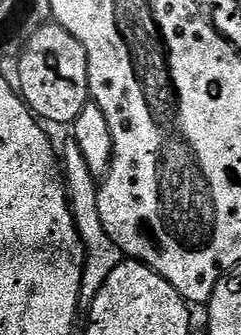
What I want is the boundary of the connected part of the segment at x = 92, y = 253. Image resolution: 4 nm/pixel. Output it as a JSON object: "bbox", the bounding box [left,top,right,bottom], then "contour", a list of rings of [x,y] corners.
{"bbox":[60,135,124,307],"contour":[[[72,135],[67,136],[66,142],[60,145],[60,164],[66,192],[70,198],[70,210],[78,233],[82,237],[82,246],[86,249],[86,261],[82,264],[80,295],[81,304],[89,307],[96,299],[96,295],[100,295],[100,287],[108,283],[108,275],[112,275],[112,271],[116,271],[116,267],[124,259],[124,254],[120,251],[120,247],[116,247],[116,243],[112,243],[112,235],[104,231],[104,219],[100,219],[100,199],[98,198],[99,178],[92,175],[92,167],[88,167],[88,162],[84,159],[84,154]]]}

